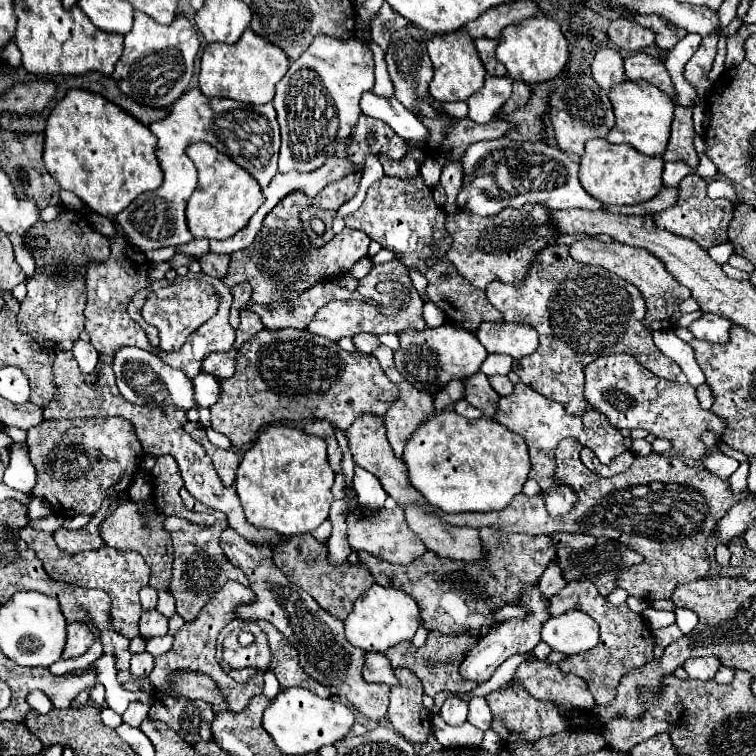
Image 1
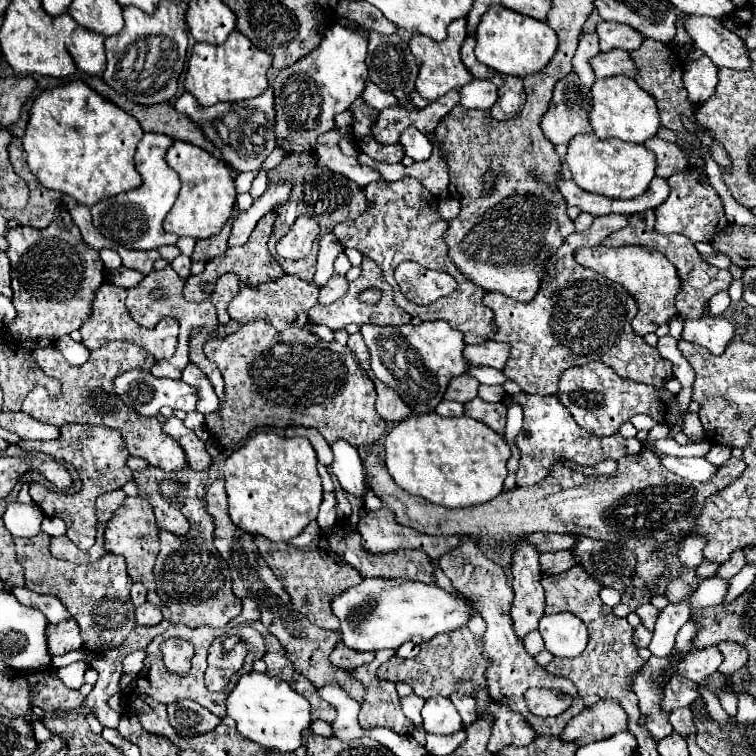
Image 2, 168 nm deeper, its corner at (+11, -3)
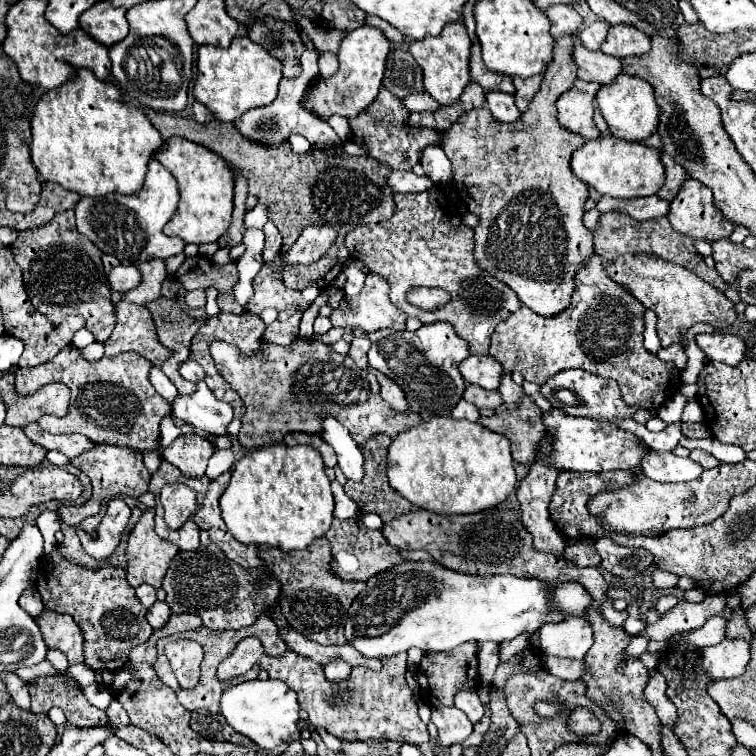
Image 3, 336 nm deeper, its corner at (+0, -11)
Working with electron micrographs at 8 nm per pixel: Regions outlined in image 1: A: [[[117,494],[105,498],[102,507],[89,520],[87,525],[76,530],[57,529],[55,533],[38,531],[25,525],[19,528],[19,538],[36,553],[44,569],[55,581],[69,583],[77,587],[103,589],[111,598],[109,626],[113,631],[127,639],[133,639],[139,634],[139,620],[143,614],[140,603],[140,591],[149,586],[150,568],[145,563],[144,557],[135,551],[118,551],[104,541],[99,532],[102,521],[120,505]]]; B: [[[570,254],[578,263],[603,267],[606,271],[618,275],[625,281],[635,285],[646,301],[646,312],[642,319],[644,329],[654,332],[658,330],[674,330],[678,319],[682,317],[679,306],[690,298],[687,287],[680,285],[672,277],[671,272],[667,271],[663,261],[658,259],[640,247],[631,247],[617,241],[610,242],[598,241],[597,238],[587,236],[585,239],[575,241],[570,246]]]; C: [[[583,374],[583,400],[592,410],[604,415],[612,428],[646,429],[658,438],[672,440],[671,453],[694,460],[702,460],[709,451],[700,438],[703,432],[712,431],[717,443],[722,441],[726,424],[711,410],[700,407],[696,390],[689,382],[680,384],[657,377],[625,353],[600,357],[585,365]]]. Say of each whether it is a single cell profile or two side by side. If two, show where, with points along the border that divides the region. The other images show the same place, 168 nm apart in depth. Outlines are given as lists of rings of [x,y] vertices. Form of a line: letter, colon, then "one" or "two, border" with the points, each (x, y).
A: two, border (54, 533), (53, 540), (56, 545), (68, 554), (96, 549), (103, 545)
B: one
C: one

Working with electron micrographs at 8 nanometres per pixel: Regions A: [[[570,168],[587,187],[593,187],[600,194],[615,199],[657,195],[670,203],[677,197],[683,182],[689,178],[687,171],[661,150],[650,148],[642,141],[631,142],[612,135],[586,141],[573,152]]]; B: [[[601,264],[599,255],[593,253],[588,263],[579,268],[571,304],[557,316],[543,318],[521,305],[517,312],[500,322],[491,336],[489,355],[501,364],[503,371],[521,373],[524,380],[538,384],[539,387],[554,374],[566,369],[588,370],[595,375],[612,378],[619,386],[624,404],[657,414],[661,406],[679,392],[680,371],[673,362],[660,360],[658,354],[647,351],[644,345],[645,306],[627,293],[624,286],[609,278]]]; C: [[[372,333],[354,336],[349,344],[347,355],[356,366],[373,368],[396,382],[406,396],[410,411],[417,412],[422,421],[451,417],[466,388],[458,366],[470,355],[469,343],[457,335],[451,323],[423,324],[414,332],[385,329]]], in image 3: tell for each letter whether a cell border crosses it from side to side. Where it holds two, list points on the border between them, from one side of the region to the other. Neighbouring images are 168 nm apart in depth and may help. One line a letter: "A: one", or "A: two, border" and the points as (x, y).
A: two, border (661, 152), (660, 160), (664, 168), (664, 181), (656, 194)
B: one
C: two, border (367, 335), (369, 347), (366, 353), (367, 363), (370, 366)

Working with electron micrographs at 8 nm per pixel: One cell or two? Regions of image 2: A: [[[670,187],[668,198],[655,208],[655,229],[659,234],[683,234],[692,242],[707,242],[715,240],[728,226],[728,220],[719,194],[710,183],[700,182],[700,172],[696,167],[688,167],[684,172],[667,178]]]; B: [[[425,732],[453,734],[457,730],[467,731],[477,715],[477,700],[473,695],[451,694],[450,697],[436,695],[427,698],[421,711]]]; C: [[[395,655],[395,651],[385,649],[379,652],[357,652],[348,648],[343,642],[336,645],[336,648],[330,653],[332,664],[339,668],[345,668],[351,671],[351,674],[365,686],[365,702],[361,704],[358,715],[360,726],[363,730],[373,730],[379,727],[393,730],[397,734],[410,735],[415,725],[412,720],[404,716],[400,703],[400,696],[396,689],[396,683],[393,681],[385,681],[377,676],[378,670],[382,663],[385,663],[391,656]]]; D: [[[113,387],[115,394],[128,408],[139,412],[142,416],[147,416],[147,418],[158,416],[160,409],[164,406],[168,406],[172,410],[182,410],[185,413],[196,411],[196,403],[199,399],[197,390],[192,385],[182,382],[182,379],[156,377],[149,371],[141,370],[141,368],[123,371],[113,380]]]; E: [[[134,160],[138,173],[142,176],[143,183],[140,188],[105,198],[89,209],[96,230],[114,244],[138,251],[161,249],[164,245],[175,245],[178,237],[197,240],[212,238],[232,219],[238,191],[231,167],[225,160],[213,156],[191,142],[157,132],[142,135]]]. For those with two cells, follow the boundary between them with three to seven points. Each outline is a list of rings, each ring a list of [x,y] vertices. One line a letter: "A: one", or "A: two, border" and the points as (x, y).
A: one
B: two, border (450, 697), (449, 699), (460, 716), (462, 728)
C: two, border (375, 653), (370, 661), (351, 671)
D: one
E: two, border (174, 139), (165, 151), (164, 159), (179, 175), (180, 188), (162, 227), (179, 236)

